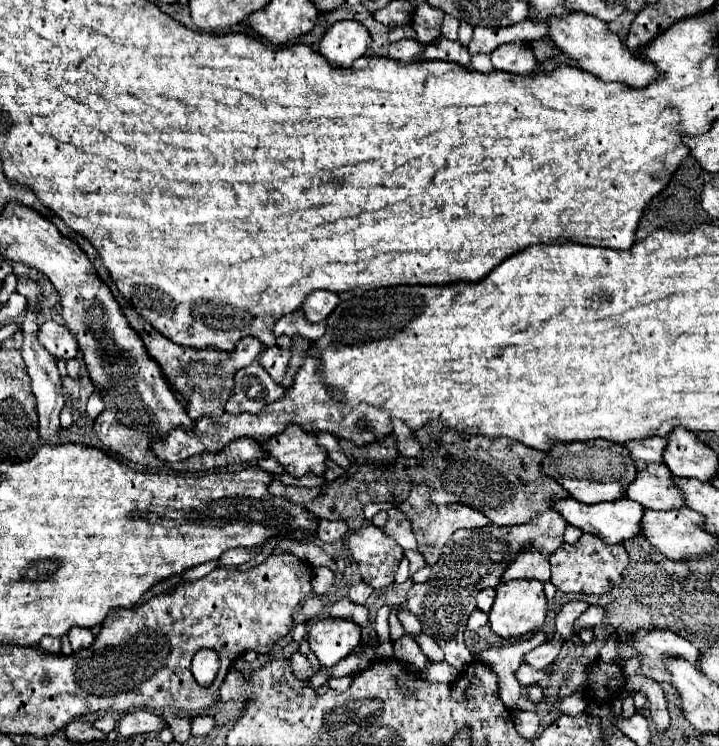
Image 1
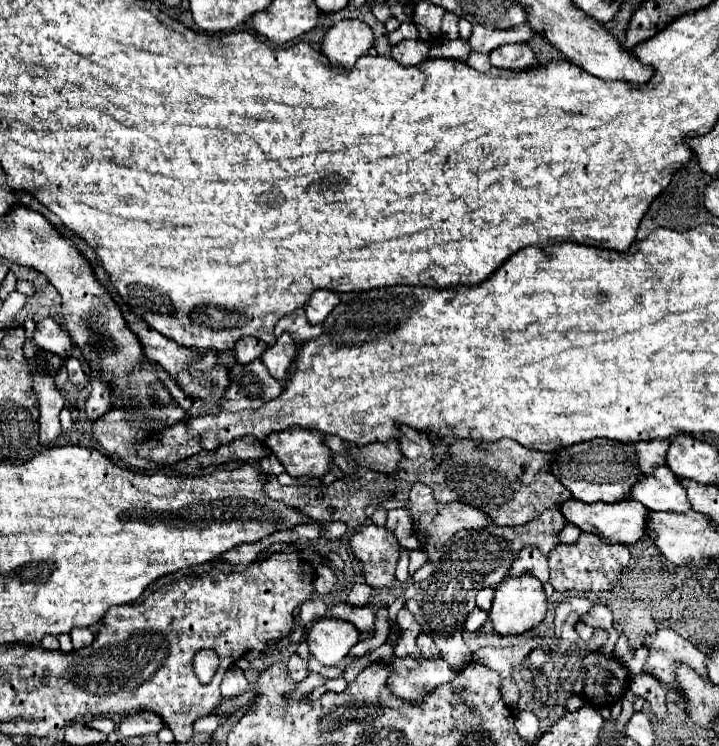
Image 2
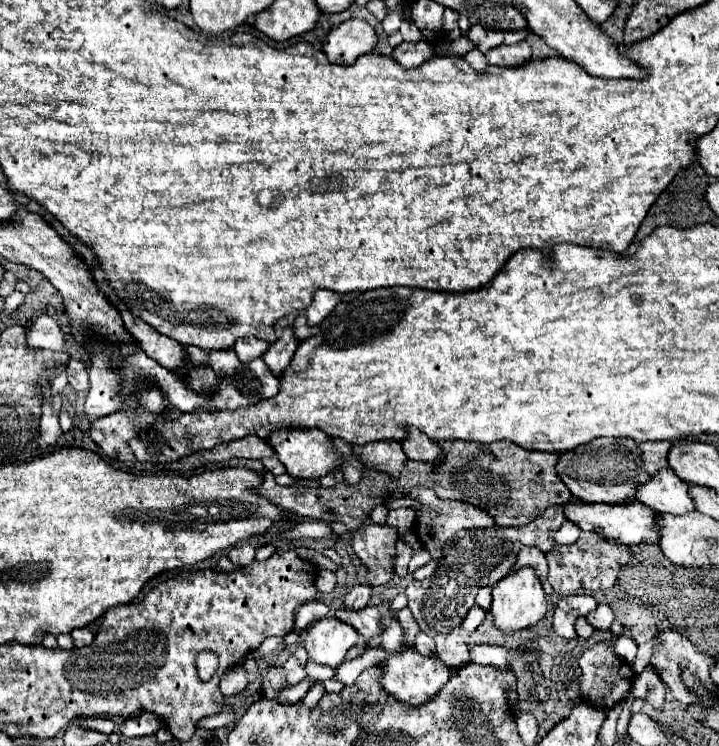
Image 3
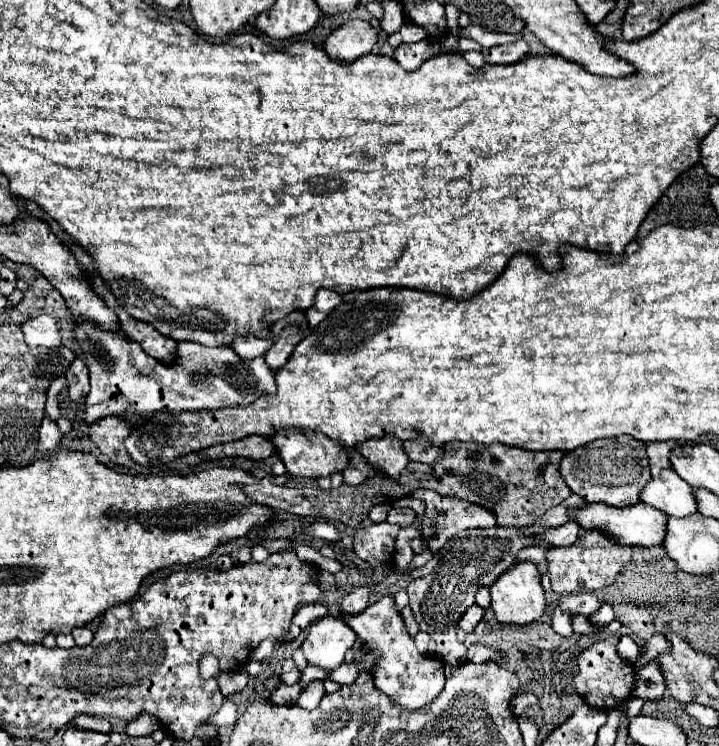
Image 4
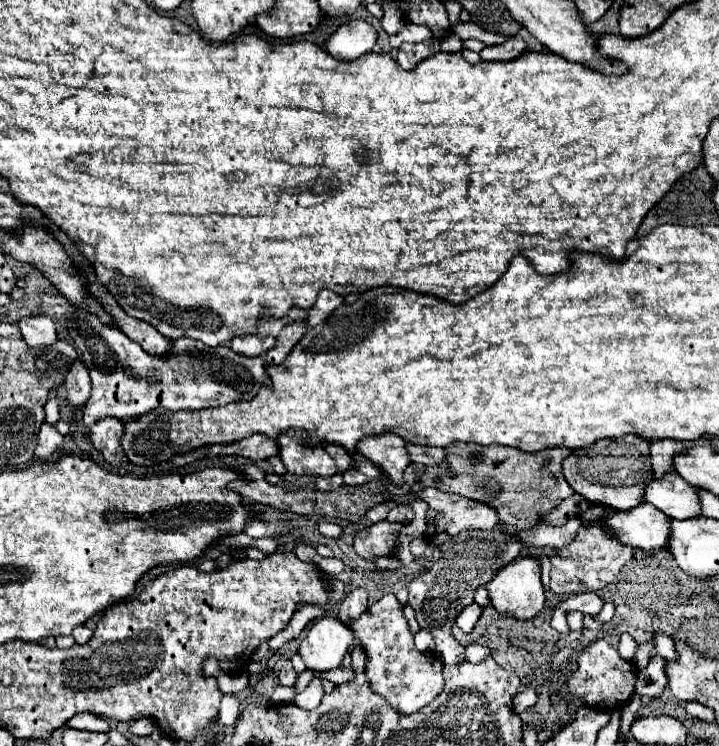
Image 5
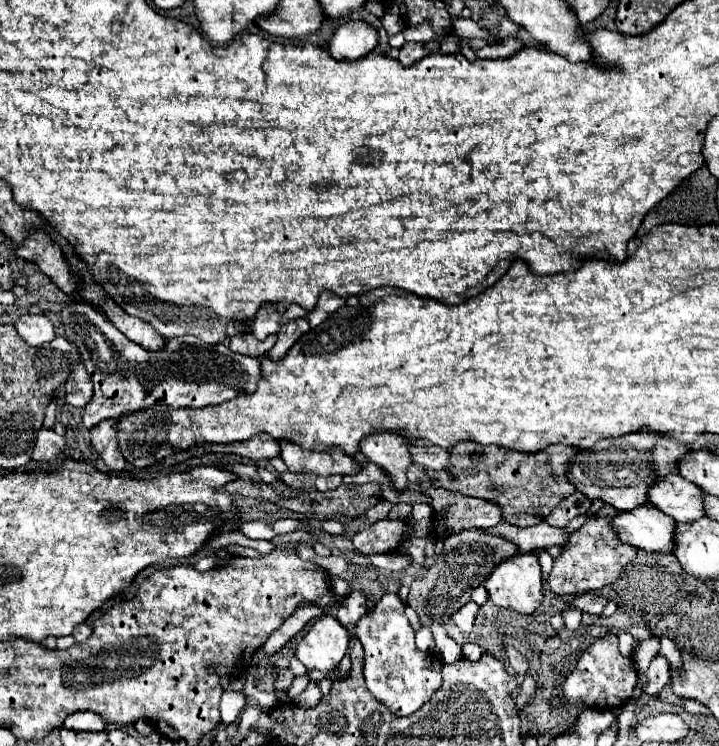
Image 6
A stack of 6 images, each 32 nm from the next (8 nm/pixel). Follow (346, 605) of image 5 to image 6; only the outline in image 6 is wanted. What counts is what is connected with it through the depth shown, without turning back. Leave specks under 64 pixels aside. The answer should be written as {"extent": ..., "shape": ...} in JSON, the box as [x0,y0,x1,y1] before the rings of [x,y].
{"extent":[336,590,368,638],"shape":[[[354,590],[354,592],[348,594],[348,596],[344,598],[344,602],[340,604],[336,618],[338,618],[338,622],[348,630],[348,634],[354,638],[354,636],[356,636],[356,634],[354,634],[354,628],[356,628],[356,624],[360,622],[360,618],[366,616],[366,612],[368,612],[368,600],[366,600],[364,592]]]}

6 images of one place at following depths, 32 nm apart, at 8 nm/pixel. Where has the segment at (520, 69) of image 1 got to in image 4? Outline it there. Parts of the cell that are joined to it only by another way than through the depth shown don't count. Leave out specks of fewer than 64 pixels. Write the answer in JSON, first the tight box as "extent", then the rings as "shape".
{"extent":[482,40,530,64],"shape":[[[516,40],[512,44],[502,44],[488,48],[488,50],[482,50],[482,56],[488,64],[496,64],[496,62],[504,62],[504,64],[510,64],[510,62],[518,62],[522,60],[526,54],[530,52],[528,44],[524,40]]]}

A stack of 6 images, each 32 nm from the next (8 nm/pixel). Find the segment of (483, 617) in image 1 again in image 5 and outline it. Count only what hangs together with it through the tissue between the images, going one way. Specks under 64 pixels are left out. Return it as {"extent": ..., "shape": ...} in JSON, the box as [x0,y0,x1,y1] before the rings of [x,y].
{"extent":[456,602,482,632],"shape":[[[476,602],[468,604],[468,606],[460,612],[460,616],[456,616],[458,628],[460,628],[462,632],[472,632],[472,628],[474,628],[474,624],[476,624],[480,612],[482,612],[482,608],[480,608]]]}

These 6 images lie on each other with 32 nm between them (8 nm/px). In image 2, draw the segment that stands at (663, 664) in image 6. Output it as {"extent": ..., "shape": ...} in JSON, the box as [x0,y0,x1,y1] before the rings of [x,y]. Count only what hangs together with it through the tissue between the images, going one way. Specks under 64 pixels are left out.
{"extent":[628,672,666,718],"shape":[[[650,672],[636,674],[632,676],[632,684],[628,688],[634,696],[644,698],[658,718],[666,718],[666,690],[656,676]]]}

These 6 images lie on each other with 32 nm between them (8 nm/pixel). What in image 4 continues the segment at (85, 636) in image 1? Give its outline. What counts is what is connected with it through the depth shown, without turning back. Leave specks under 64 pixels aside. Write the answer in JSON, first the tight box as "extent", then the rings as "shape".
{"extent":[72,626,92,646],"shape":[[[86,626],[76,628],[76,630],[72,632],[72,636],[74,636],[74,640],[76,640],[76,646],[86,646],[86,644],[92,642],[92,630],[88,630]]]}

